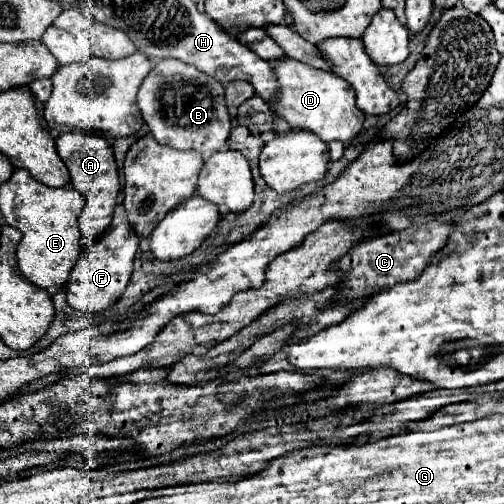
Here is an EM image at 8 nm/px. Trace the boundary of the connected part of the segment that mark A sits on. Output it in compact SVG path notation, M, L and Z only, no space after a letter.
M66 132L56 140L56 148L70 172L70 184L84 196L84 202L86 202L84 210L80 214L80 220L78 220L80 234L84 238L96 240L108 230L108 226L112 222L112 212L116 206L116 196L120 192L118 168L114 162L112 146L108 144L106 138L96 136L96 134Z

